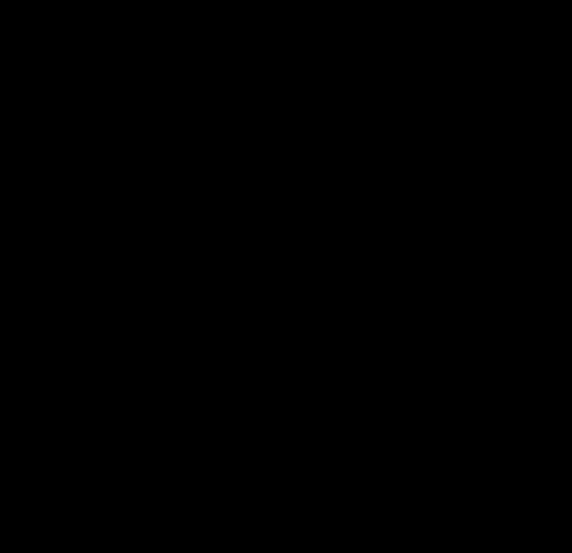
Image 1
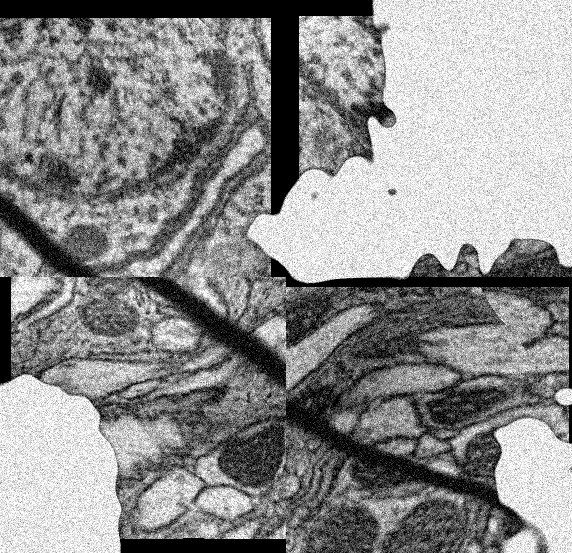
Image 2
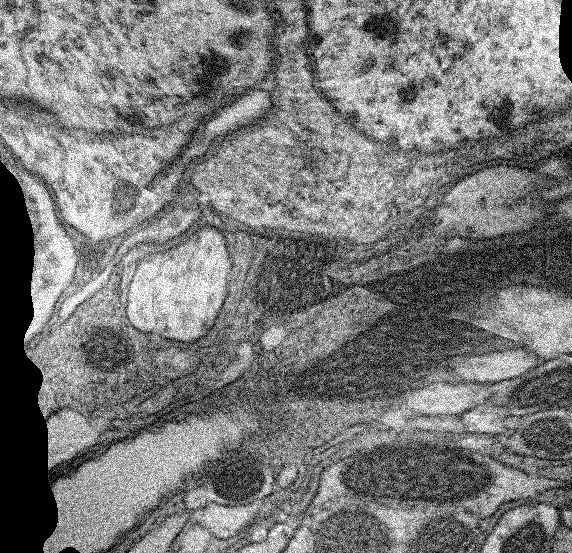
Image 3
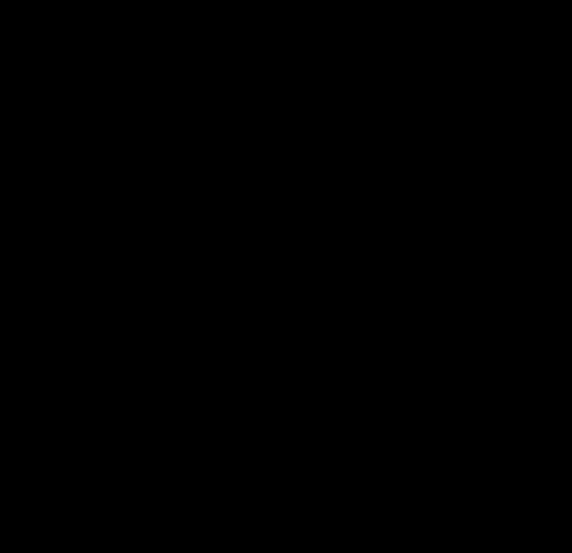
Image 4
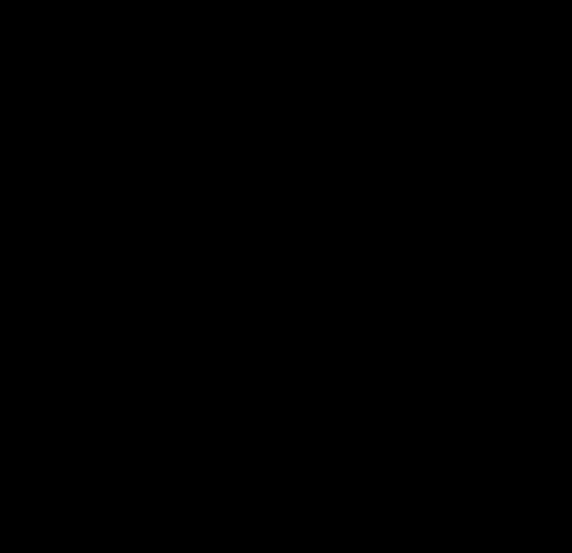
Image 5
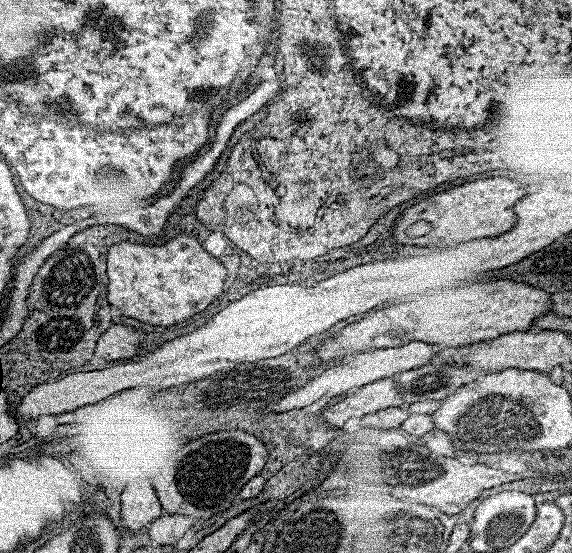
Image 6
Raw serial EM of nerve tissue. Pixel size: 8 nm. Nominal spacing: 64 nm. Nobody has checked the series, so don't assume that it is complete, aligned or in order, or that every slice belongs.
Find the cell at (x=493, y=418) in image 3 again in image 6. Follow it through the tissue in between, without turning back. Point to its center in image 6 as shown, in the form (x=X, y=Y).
(x=417, y=425)

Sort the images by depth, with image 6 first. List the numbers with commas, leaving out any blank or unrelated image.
6, 2, 3

